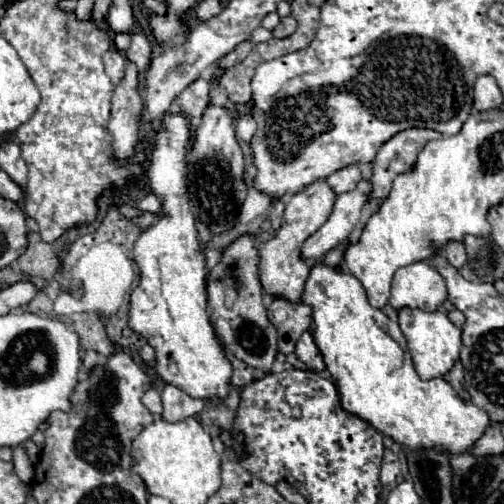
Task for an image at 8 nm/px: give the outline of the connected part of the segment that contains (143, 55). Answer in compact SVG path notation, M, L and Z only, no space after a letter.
M132 34L132 46L126 50L126 58L136 62L140 74L144 74L148 70L150 54L152 54L150 40L144 34Z

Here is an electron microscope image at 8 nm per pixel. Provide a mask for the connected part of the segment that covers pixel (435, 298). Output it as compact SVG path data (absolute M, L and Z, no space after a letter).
M414 262L398 268L392 278L390 304L400 308L426 308L434 312L446 300L446 282L428 262Z

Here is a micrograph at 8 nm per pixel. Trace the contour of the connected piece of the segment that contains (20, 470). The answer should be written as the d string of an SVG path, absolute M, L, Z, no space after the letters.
M22 446L14 448L14 460L12 462L14 462L18 478L28 484L32 480L32 476L34 476L34 468L32 468L32 464L30 464L30 460L26 456L26 450Z

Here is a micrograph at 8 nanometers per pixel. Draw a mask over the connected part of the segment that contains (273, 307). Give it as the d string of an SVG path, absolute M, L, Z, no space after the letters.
M274 298L268 306L268 318L278 332L278 350L282 354L290 354L296 348L302 332L312 326L312 310L310 306L298 302L290 302L284 298Z

